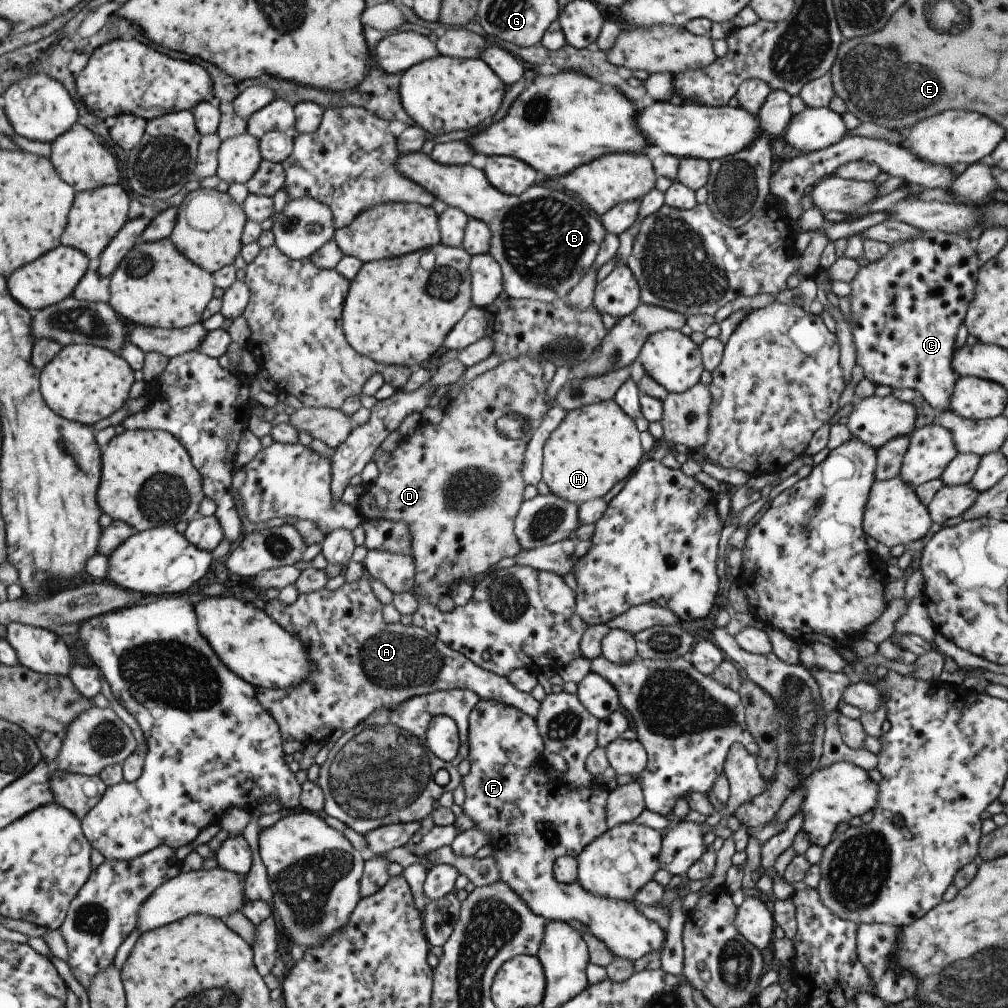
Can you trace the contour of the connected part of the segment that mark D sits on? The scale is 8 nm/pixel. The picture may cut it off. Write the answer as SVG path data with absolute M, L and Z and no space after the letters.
M527 356L523 357L515 357L510 358L509 360L504 360L503 362L499 363L499 365L493 369L487 370L484 373L475 376L472 380L470 380L468 383L466 383L457 393L455 396L455 399L451 400L446 404L446 406L443 408L443 417L441 422L439 422L438 425L430 425L427 423L422 422L419 424L417 428L410 434L409 438L404 437L401 438L400 443L395 447L394 451L390 453L385 453L380 450L377 450L373 456L373 462L376 464L376 467L378 468L378 475L377 478L372 483L369 483L367 485L364 485L365 488L363 490L363 493L359 495L358 499L355 502L354 507L357 509L358 514L363 519L385 519L390 521L401 521L404 522L407 526L409 526L410 530L410 549L411 549L411 557L413 558L413 564L415 569L415 576L414 576L414 583L412 586L411 592L413 592L417 598L424 598L426 601L436 606L437 602L441 600L441 598L448 594L449 587L452 584L458 583L462 580L467 580L467 578L473 578L473 576L477 576L477 574L485 574L488 570L491 568L494 568L494 565L496 562L499 562L501 558L503 557L510 557L515 556L520 550L520 546L518 545L518 542L515 540L515 535L512 531L512 526L514 523L515 515L517 514L517 511L519 510L519 507L521 506L521 503L524 501L522 497L522 492L524 491L525 483L523 483L523 480L521 479L521 463L523 462L523 452L525 452L525 446L527 446L527 442L529 442L529 438L533 431L537 428L539 423L541 422L541 419L544 417L545 412L553 406L555 406L555 402L553 400L553 404L546 403L546 383L543 382L541 379L542 375L542 363L540 362L541 359L531 358Z

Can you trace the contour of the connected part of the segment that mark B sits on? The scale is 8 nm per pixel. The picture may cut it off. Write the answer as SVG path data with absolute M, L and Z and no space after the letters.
M415 151L396 158L400 175L418 184L435 198L464 212L469 219L484 222L490 230L488 253L497 261L502 272L503 292L513 300L539 301L548 303L563 298L589 272L606 230L595 216L587 213L587 207L564 191L550 190L531 185L520 195L503 194L493 188L485 173L469 163L466 165L442 165L421 151Z

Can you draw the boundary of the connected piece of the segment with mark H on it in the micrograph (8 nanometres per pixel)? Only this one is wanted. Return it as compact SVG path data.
M601 401L567 411L542 449L542 481L557 498L579 505L601 498L639 466L643 451L635 423L615 404Z

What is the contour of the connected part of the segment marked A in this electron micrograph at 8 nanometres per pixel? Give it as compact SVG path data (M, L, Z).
M361 577L353 583L343 583L337 590L325 588L297 595L293 604L284 605L277 599L268 600L263 609L285 632L297 637L297 640L308 651L312 663L312 673L297 686L284 689L268 689L253 686L257 690L257 700L263 710L275 719L282 742L297 740L302 745L310 742L327 740L334 730L349 730L373 714L377 709L396 709L400 702L415 695L432 693L447 689L469 689L481 700L499 701L509 705L533 720L539 706L529 693L515 690L505 677L475 666L460 652L451 650L436 636L425 632L421 627L385 623L381 619L382 604L373 595L369 587L370 580Z

